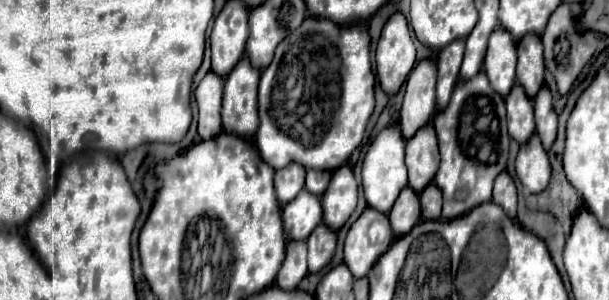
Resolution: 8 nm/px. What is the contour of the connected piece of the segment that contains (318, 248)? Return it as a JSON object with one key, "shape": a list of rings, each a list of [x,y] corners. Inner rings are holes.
{"shape":[[[321,224],[321,226],[317,226],[317,230],[313,230],[307,244],[309,244],[309,272],[315,274],[331,262],[331,258],[335,254],[337,234],[333,230],[329,230],[325,224]]]}

